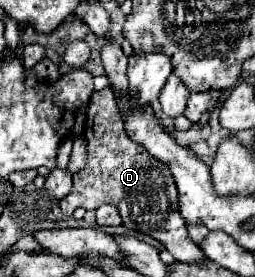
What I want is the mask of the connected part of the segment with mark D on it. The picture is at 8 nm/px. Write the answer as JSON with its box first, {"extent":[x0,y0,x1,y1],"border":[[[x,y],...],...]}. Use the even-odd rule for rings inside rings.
{"extent":[61,87,205,261],"border":[[[111,87],[93,91],[87,109],[83,139],[87,143],[87,165],[73,175],[73,189],[61,199],[61,211],[65,215],[73,215],[77,207],[97,209],[103,203],[115,205],[115,201],[119,201],[117,209],[127,229],[141,231],[161,241],[167,251],[173,253],[175,261],[205,261],[201,249],[189,239],[185,221],[177,211],[177,187],[173,183],[173,177],[169,175],[169,169],[153,159],[141,145],[129,141]]]}

